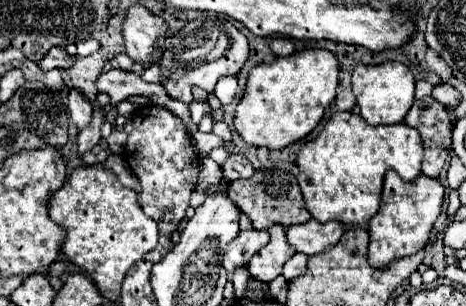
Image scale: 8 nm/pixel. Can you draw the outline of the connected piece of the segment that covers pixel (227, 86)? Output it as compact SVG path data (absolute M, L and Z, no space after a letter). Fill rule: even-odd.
M222 77L214 89L214 95L220 99L222 105L228 105L238 89L238 79L236 77Z

